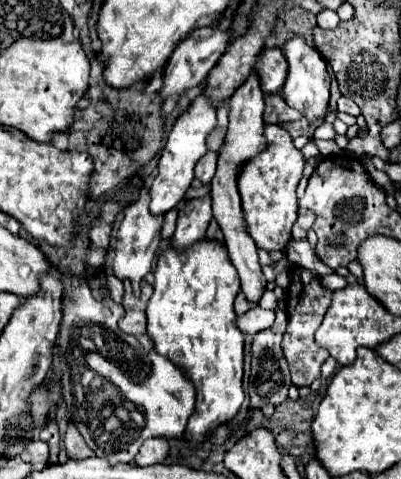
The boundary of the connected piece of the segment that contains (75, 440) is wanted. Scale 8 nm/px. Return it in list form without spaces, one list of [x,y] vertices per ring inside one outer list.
[[[71,425],[65,433],[65,449],[67,449],[69,459],[85,459],[93,455],[93,451],[89,451],[85,441],[81,439],[81,433],[77,431],[77,427],[71,427]]]

